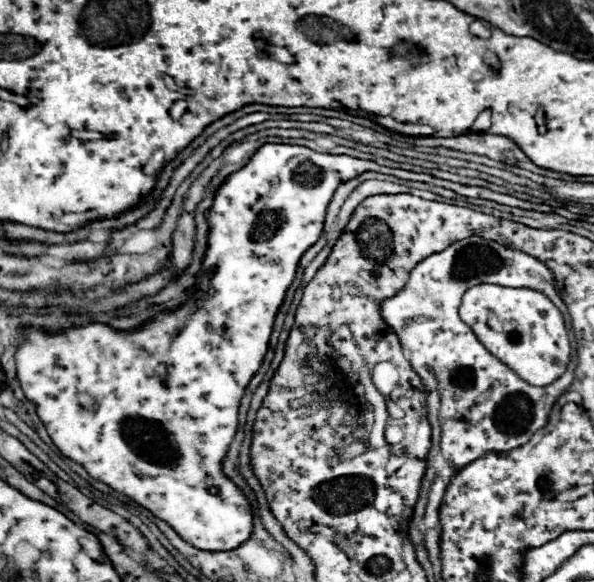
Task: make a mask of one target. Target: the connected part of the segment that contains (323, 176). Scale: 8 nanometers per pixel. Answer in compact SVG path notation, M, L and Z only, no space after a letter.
M264 143L242 169L230 173L216 189L214 203L206 215L210 245L206 245L200 267L206 275L198 275L198 289L190 297L190 301L194 299L196 311L188 315L186 325L184 309L156 307L154 315L134 329L116 329L100 323L68 325L58 331L34 325L18 327L22 341L16 351L16 375L26 399L36 405L38 417L60 453L80 463L90 477L110 485L114 491L166 521L190 545L204 551L228 551L242 545L252 531L252 509L242 491L220 473L220 461L238 427L238 405L248 381L260 369L268 351L272 325L286 289L294 281L298 261L322 233L326 207L336 187L364 171L424 181L452 189L462 197L480 197L520 209L554 211L578 219L578 215L562 207L534 205L484 187L442 181L428 173L380 167L374 161L316 153L304 146Z

